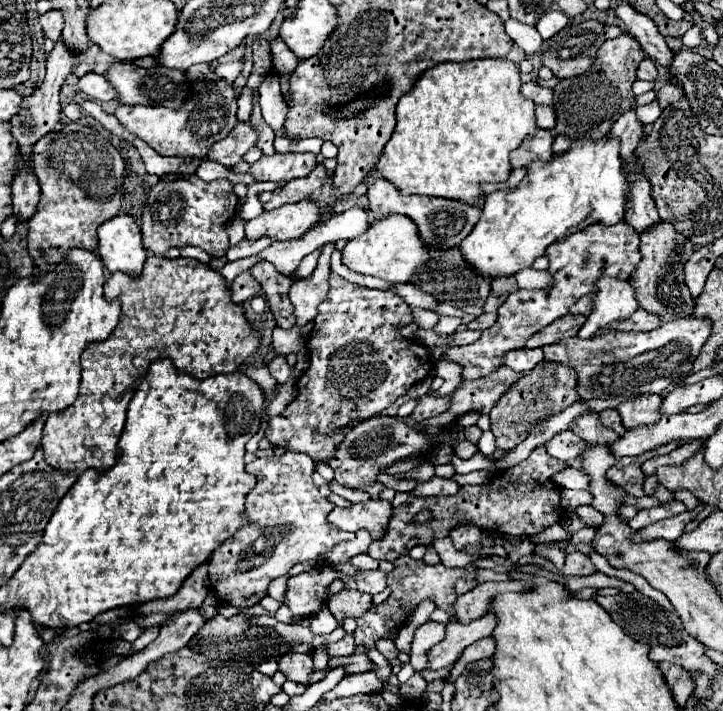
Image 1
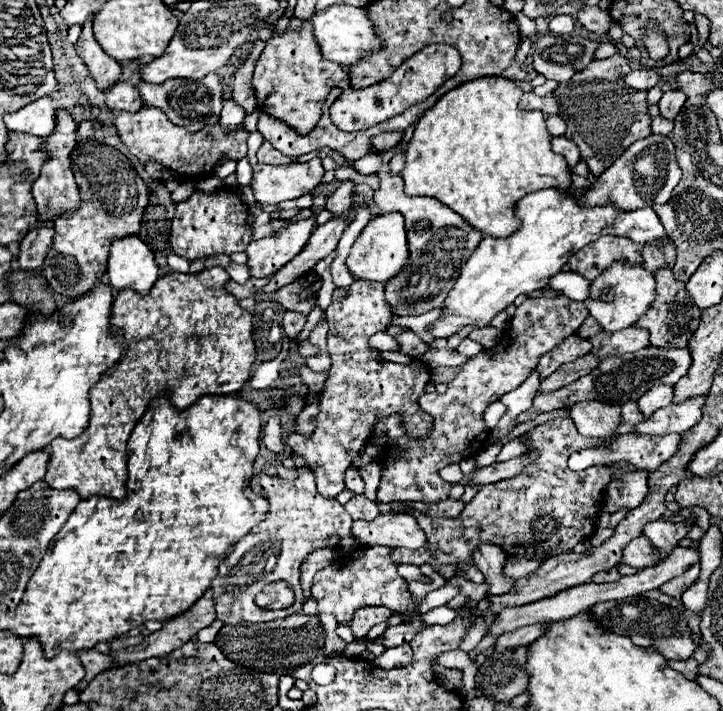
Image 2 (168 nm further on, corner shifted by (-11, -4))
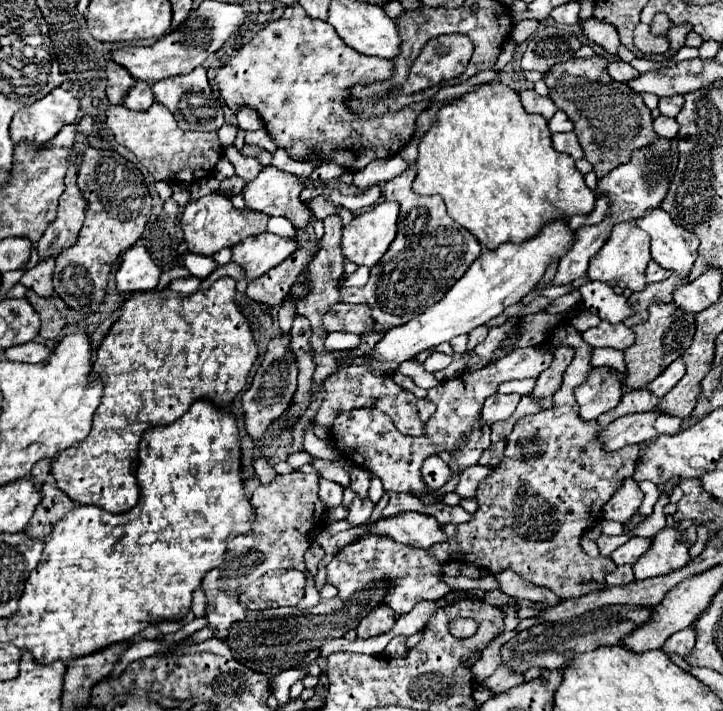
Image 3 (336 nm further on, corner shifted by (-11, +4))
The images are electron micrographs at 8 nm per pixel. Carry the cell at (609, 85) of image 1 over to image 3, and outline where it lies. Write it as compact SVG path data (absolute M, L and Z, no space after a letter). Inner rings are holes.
M593 56L585 60L559 62L543 74L549 98L573 120L579 144L583 146L585 158L593 164L597 178L607 176L619 164L627 164L635 150L651 146L659 138L653 130L651 110L643 104L643 98L635 96L635 92L631 92L623 82L611 80L605 66L605 58Z

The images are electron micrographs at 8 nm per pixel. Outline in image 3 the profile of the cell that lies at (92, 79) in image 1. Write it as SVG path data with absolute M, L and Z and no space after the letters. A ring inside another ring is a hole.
M137 82L135 88L131 88L131 92L125 96L123 106L131 108L131 110L149 110L153 102L155 102L155 94L153 94L151 86Z

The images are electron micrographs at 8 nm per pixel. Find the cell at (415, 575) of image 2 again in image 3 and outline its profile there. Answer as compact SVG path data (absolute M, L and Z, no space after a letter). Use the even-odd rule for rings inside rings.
M443 576L443 580L453 588L453 590L471 590L471 578L465 578L465 576L457 576L457 578L449 578L449 576Z

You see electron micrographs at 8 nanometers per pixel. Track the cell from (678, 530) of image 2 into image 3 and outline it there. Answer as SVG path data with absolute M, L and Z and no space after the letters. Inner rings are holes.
M665 528L665 532L659 532L653 538L653 546L647 554L643 554L637 564L633 566L635 580L647 580L663 574L671 574L689 562L689 546L679 542L681 530L677 528Z

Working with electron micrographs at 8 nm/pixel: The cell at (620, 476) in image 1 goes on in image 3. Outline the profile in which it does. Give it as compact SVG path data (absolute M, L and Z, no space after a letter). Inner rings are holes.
M627 478L623 482L623 488L619 488L619 492L615 492L615 496L603 506L601 518L627 524L637 514L641 502L643 492L639 490L639 484L633 478Z

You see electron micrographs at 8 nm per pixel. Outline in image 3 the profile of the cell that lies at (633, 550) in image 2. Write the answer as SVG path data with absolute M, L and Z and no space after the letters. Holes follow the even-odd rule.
M629 538L629 542L625 542L623 546L619 546L611 558L615 556L615 564L623 566L623 564L635 564L647 550L649 550L651 540L649 538Z

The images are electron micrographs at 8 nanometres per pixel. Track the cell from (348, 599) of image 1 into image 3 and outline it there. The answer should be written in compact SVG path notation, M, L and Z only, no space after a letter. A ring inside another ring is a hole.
M381 604L359 622L357 634L359 638L373 638L373 636L389 632L393 624L395 624L395 612L387 604Z

